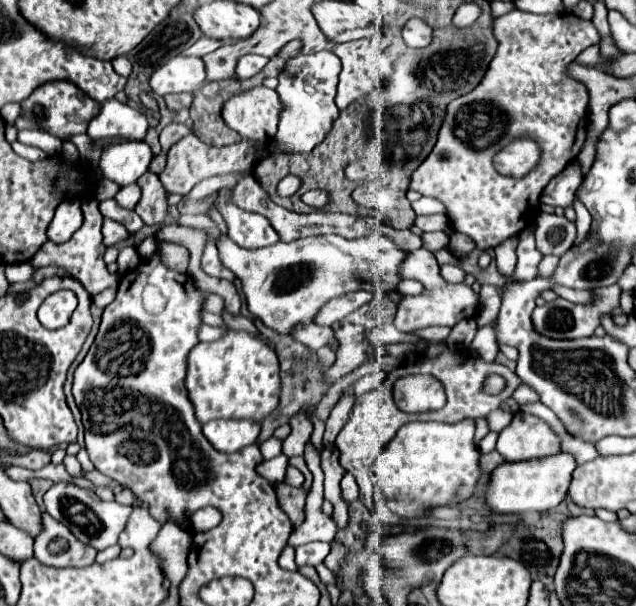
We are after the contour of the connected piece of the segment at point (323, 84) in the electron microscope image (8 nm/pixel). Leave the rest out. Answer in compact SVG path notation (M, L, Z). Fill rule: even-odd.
M319 51L313 55L297 55L289 59L287 67L279 75L277 93L283 103L279 131L275 135L275 145L271 153L307 153L317 143L325 139L331 131L333 121L339 115L335 105L335 91L337 91L337 77L341 73L341 61L333 51Z

